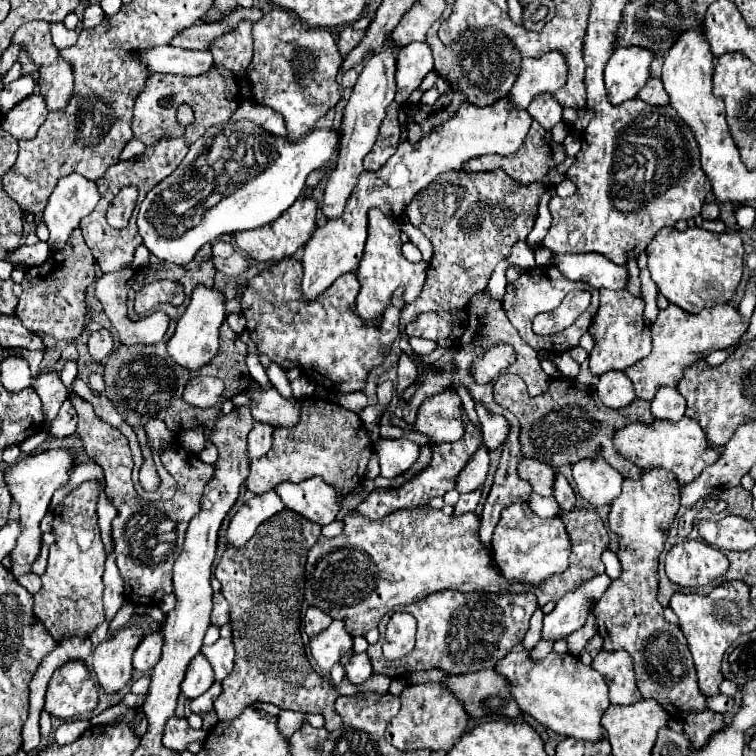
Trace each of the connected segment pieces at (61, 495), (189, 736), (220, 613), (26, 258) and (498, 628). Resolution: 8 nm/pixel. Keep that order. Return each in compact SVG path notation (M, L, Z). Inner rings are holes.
M97 463L76 464L70 471L67 487L63 487L63 489L59 489L59 493L55 493L53 505L49 507L49 513L53 513L53 511L55 511L55 505L57 505L61 499L65 499L73 489L77 488L83 482L93 479L99 479L99 481L103 483L103 469L99 469Z
M171 717L171 721L167 721L167 729L163 735L163 745L167 745L169 749L175 751L185 751L189 743L193 741L205 741L209 735L207 729L191 729L187 719L179 719L179 717Z
M213 593L213 613L211 613L211 623L221 627L225 623L229 623L229 607L227 601L221 593Z
M39 241L33 247L21 245L19 249L7 253L5 261L9 261L9 263L21 263L21 265L41 265L47 257L49 257L49 245Z
M443 591L401 609L417 619L417 645L409 655L405 655L399 661L385 659L382 646L391 617L390 613L385 614L378 625L380 635L377 643L367 649L375 673L401 677L407 671L427 671L439 667L453 675L465 675L481 669L493 669L495 663L503 659L525 637L529 629L529 619L537 609L537 597L535 593L509 591L505 593Z

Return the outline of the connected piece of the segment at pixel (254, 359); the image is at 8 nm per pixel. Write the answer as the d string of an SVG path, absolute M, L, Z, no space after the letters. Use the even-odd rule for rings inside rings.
M248 353L246 363L249 369L249 374L261 385L263 390L269 390L273 387L266 376L265 368L261 365L258 355Z

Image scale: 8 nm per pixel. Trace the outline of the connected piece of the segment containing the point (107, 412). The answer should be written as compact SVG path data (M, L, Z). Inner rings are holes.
M75 379L75 391L79 393L79 397L83 397L85 401L89 401L91 405L93 405L93 409L95 409L95 413L97 413L97 417L99 419L103 419L103 421L107 421L107 423L111 423L113 427L117 427L127 439L129 439L129 445L131 445L131 449L133 449L133 461L135 461L135 469L139 471L141 469L141 465L143 465L143 457L141 457L141 449L139 449L139 439L137 439L137 435L135 435L135 431L133 431L133 427L131 425L127 425L127 421L123 419L123 415L115 409L115 405L113 405L113 401L105 395L105 393L99 393L99 395L95 395L89 387L85 387L83 385L83 381L81 379Z

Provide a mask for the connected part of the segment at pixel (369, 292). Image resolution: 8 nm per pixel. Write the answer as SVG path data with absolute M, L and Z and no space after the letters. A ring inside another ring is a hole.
M371 209L369 213L369 239L365 245L365 253L363 259L359 263L357 269L357 277L361 283L361 291L359 291L359 299L357 299L357 315L365 321L365 323L375 323L379 317L383 317L385 309L391 305L393 293L401 287L403 289L403 303L413 303L427 281L427 263L419 261L419 263L411 263L403 257L401 253L401 229L399 223L393 217L383 215L379 209Z

